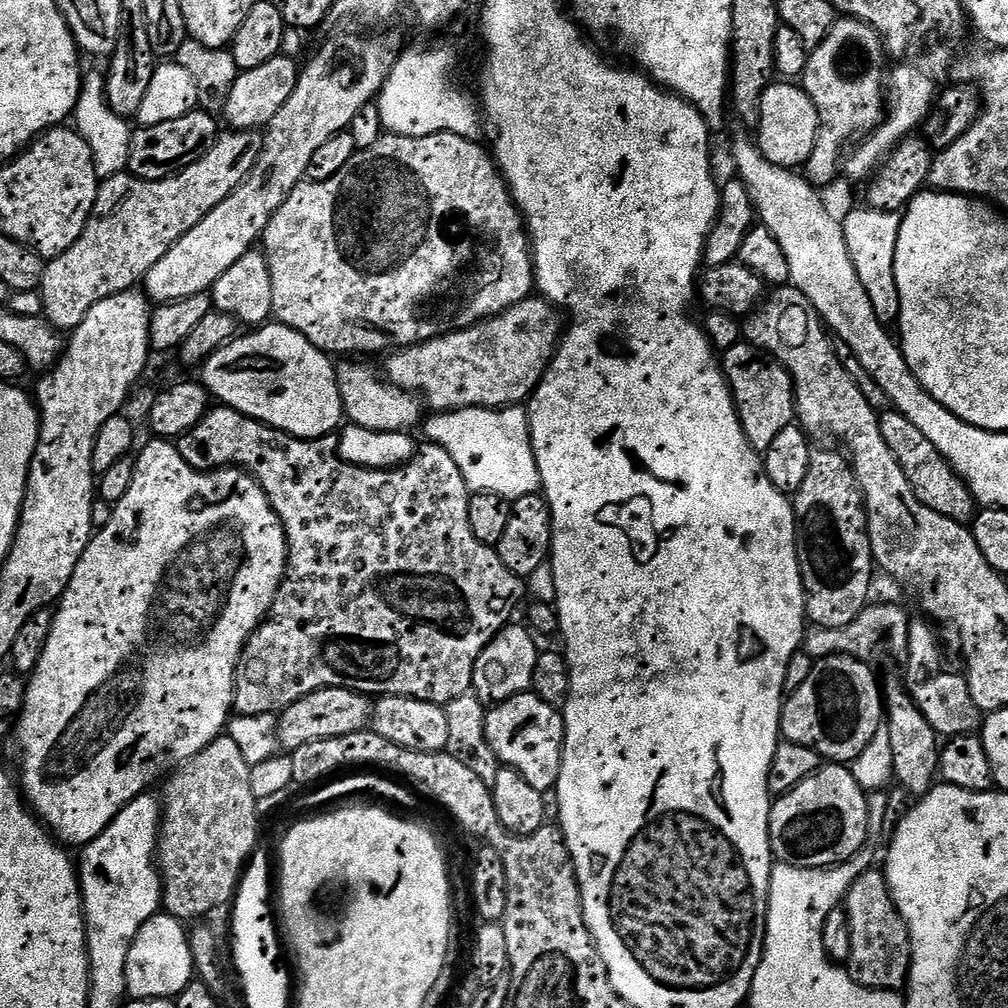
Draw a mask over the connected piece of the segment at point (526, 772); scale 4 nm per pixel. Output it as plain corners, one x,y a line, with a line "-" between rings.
535,694
515,696
487,713
485,738
500,764
522,774
534,790
548,794
555,789
564,753
564,717
555,707

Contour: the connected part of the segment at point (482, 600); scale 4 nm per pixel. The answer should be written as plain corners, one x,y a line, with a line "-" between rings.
216,406
205,412
204,419
198,421
183,436
184,461
196,471
214,472
217,468
235,466
250,472
270,498
270,506
274,506
288,539
288,571
284,573
280,593
272,603
272,611
264,623
248,639
240,662
236,665
236,716
279,714
291,704
323,688
345,688
351,692
361,692
369,698
405,696
411,700
425,700
441,706
448,705
452,700
470,692
474,666
482,650
486,650
486,646
503,628
513,623
512,615
520,604
520,595
525,595
526,588
521,577
506,570
493,545
483,544
478,542
478,538
474,538
474,530
470,530
468,509
470,490
462,478
462,470
458,470
458,462
450,458
446,449
431,442
425,445
425,448
423,445
416,455
401,467
391,470
358,468
355,464
345,464
340,459
340,442
335,435
319,436
317,440
298,440
227,406

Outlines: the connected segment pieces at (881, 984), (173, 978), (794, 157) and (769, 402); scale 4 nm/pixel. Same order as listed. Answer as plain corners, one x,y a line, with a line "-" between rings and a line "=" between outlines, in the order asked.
883,871
864,872
853,882
846,911
850,922
848,972
864,988
903,989
908,983
908,971
912,965
912,943
906,922
894,906
=
157,914
150,917
138,930
134,942
130,946
130,954
126,958
126,986
128,996
134,1000
172,1000
179,997
186,990
186,986
193,983
197,975
194,958
191,954
189,929
175,916
=
792,82
769,84
762,96
762,106
758,113
759,124
760,140
758,139
758,147
760,153
771,164
789,170
799,169
799,164
800,167
807,165
818,138
820,119
814,102
804,93
803,87
=
747,342
730,346
730,350
723,352
722,367
742,430
752,449
763,454
770,442
774,442
782,430
793,427
796,420
796,388
792,376
771,356

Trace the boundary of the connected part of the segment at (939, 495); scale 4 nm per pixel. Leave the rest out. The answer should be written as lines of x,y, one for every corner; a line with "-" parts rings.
885,411
880,416
880,429
882,438
886,438
886,446
890,446
890,454
894,454
898,466
902,466
902,474
906,474
918,502
922,502
930,510
954,522
967,525
973,519
978,505
972,498
971,490
964,485
961,476
946,462
946,458
942,458
942,454
934,450
934,445
911,422
906,422
906,418
902,418
900,412

